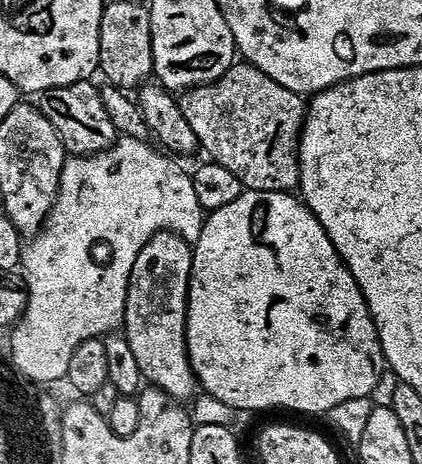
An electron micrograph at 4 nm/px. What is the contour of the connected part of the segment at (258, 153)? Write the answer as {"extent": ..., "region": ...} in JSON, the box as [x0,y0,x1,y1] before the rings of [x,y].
{"extent":[186,62,305,193],"region":[[[237,62],[209,90],[211,108],[198,106],[189,109],[186,114],[193,135],[197,140],[199,138],[209,154],[207,157],[238,177],[246,178],[249,189],[251,187],[263,193],[295,191],[300,182],[297,168],[292,164],[274,162],[272,150],[276,142],[276,130],[290,125],[292,121],[298,124],[305,119],[305,99],[282,88],[277,81],[249,62]]]}

